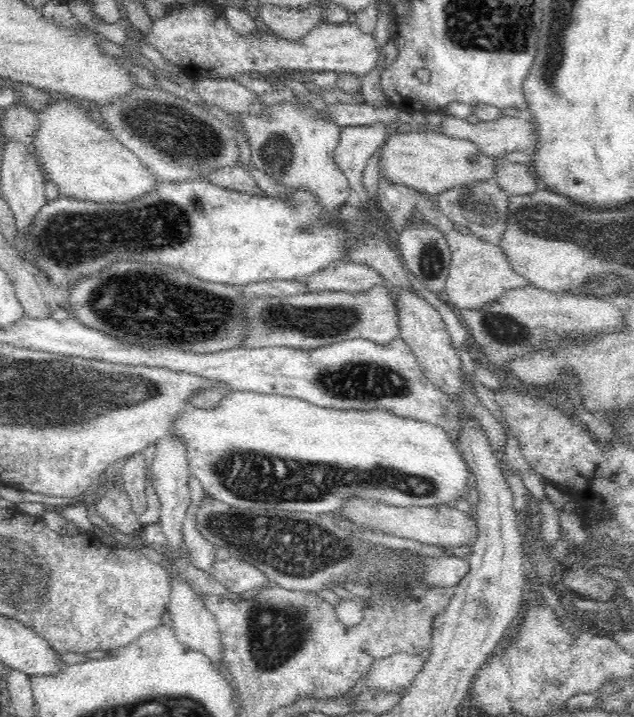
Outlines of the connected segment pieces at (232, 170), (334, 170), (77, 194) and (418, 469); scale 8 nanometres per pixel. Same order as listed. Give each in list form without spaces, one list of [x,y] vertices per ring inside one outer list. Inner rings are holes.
[[[223,166],[219,169],[212,169],[203,179],[216,186],[241,193],[265,195],[265,192],[257,185],[256,179],[242,166]]]
[[[295,96],[282,103],[269,103],[267,115],[238,113],[236,122],[248,138],[252,166],[291,189],[308,189],[318,197],[326,211],[348,202],[348,179],[334,161],[342,127],[322,111],[322,106]]]
[[[64,94],[57,95],[52,104],[48,104],[46,110],[38,113],[40,128],[36,130],[35,146],[37,154],[44,169],[46,169],[46,179],[54,182],[59,188],[59,196],[77,198],[78,200],[89,200],[90,202],[132,202],[148,192],[152,192],[158,184],[156,177],[142,165],[138,156],[125,148],[115,137],[98,124],[87,110],[86,102]]]
[[[233,391],[224,395],[218,408],[206,410],[205,408],[189,407],[174,420],[172,435],[182,437],[186,441],[186,457],[188,457],[188,471],[196,476],[202,485],[202,489],[208,492],[214,499],[240,510],[292,510],[296,513],[328,514],[340,510],[346,502],[352,498],[364,498],[375,502],[384,502],[389,506],[410,507],[435,505],[452,502],[456,504],[461,497],[474,491],[474,486],[468,486],[470,469],[463,459],[463,454],[458,451],[456,444],[448,437],[448,433],[440,426],[432,423],[420,422],[414,418],[401,417],[382,409],[370,410],[342,410],[337,408],[324,408],[316,406],[308,401],[300,400],[279,394],[262,394],[260,392]]]

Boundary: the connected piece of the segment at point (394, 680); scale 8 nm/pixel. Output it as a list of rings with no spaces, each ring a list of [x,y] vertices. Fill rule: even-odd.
[[[404,652],[376,659],[363,682],[368,689],[400,692],[412,684],[423,663],[420,654]]]

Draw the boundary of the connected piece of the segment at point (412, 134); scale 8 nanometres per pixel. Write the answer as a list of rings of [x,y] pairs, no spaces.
[[[405,128],[390,134],[382,146],[381,177],[403,184],[433,199],[448,188],[460,188],[474,182],[488,182],[496,176],[495,158],[479,150],[470,140],[451,138],[425,128]]]

